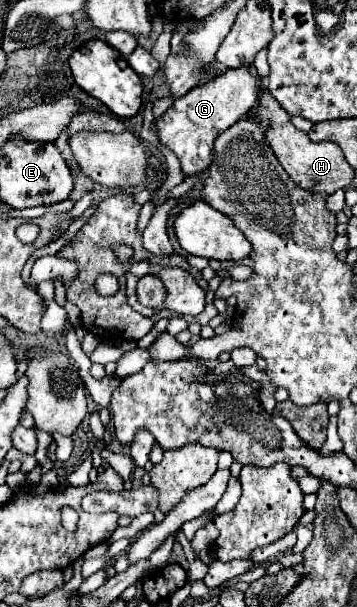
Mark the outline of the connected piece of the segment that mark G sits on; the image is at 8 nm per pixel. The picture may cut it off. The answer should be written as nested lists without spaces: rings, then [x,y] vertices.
[[[240,66],[216,76],[204,86],[192,88],[182,98],[176,98],[174,104],[160,118],[156,118],[154,124],[158,128],[160,146],[172,150],[178,156],[184,176],[198,174],[212,164],[216,136],[244,118],[256,106],[258,88],[260,78],[254,76],[248,66]]]

